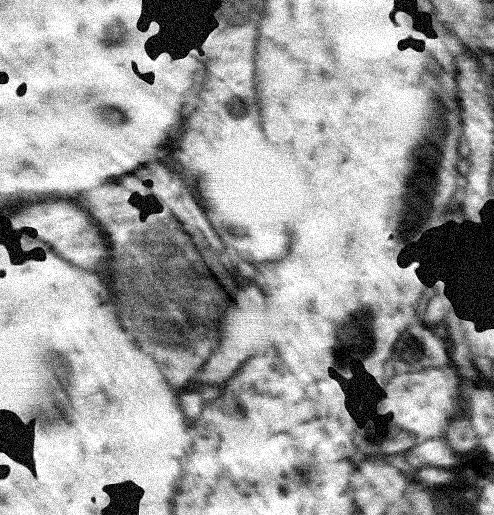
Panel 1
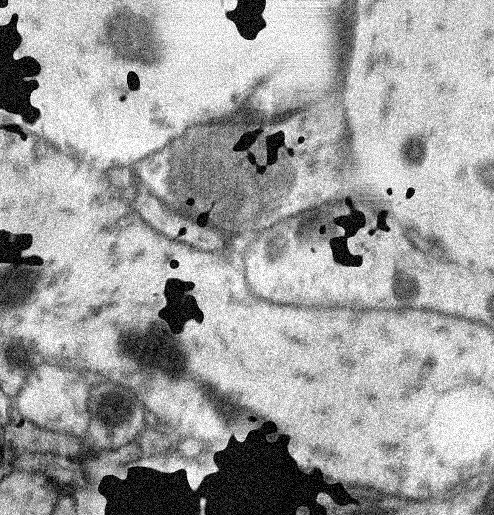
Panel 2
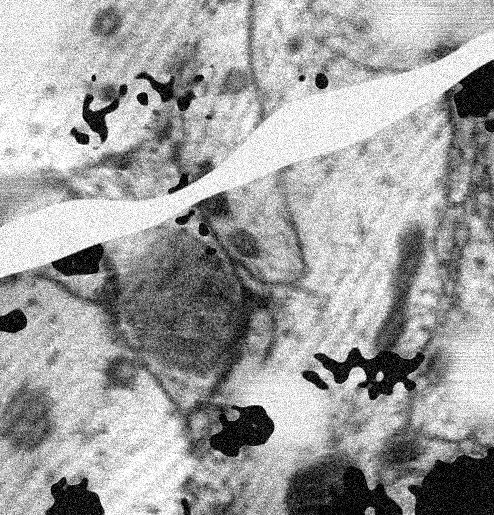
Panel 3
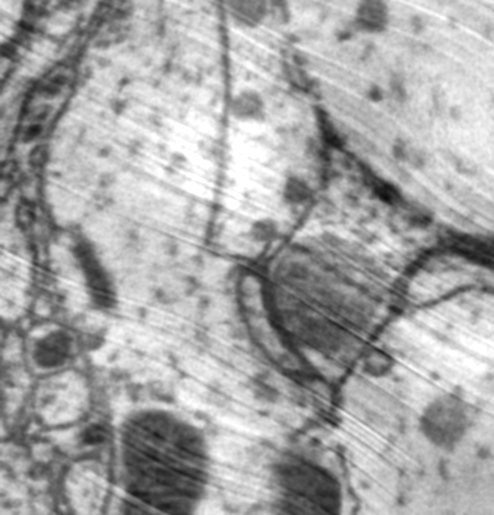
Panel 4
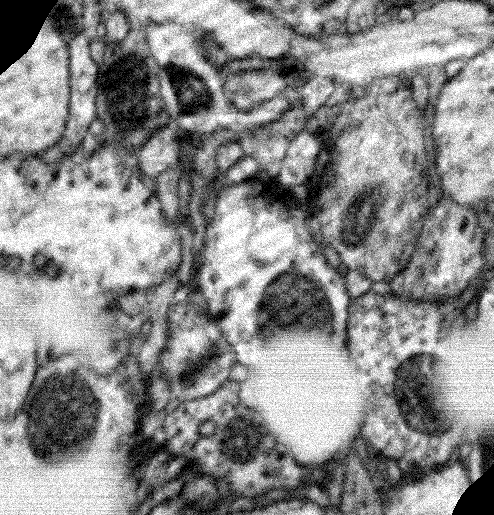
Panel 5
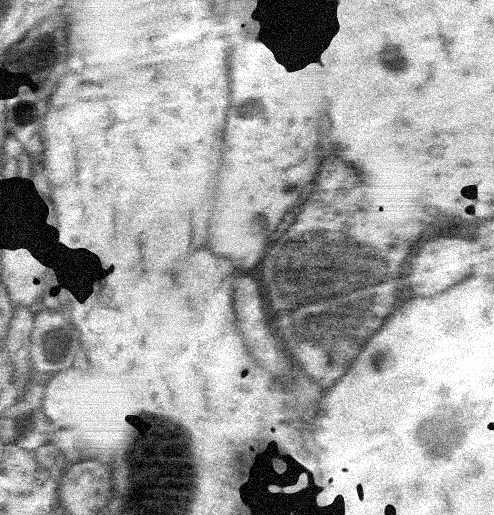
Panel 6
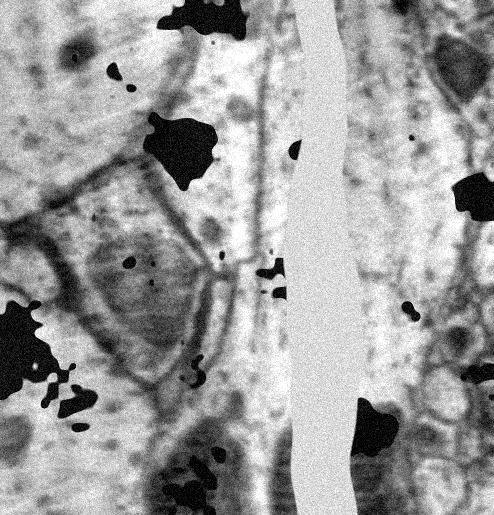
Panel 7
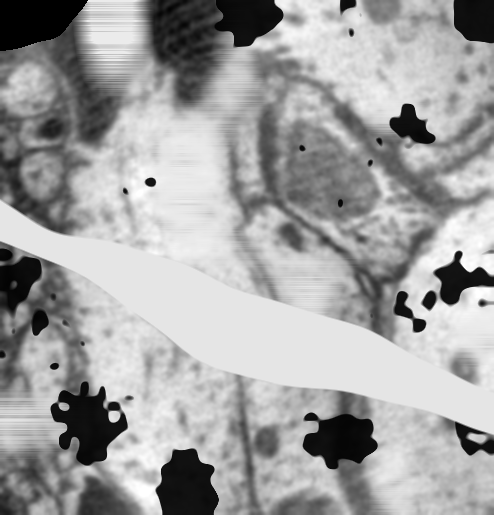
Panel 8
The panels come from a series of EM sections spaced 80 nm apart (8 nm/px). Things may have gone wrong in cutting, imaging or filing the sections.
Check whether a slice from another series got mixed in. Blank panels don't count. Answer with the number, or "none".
5

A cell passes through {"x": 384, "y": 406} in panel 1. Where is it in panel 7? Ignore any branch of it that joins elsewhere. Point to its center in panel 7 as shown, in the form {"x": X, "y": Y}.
{"x": 445, "y": 393}

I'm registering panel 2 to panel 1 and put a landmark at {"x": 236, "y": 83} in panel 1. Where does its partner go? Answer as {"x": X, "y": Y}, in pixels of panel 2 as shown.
{"x": 431, "y": 288}

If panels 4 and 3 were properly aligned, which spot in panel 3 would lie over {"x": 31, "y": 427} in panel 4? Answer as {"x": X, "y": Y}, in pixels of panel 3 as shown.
{"x": 475, "y": 436}

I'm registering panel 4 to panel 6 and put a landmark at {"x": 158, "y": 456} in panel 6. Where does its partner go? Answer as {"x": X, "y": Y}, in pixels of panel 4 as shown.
{"x": 157, "y": 459}

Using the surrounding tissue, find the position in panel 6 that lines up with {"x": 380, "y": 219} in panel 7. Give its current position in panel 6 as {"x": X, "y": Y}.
{"x": 148, "y": 215}

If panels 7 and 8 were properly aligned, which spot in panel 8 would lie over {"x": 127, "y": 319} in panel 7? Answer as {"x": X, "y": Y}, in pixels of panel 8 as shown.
{"x": 334, "y": 136}

